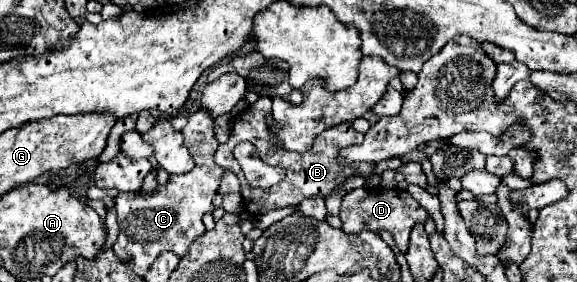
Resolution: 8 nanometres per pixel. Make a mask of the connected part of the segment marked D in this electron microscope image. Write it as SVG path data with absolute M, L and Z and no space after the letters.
M378 187L378 189L354 189L350 193L344 195L342 199L342 209L340 209L340 219L342 219L342 231L344 233L360 233L364 229L368 231L388 231L394 237L396 247L400 249L400 253L408 251L408 237L410 231L416 223L424 223L428 217L428 211L424 207L418 205L418 201L402 189L386 189L386 187Z

